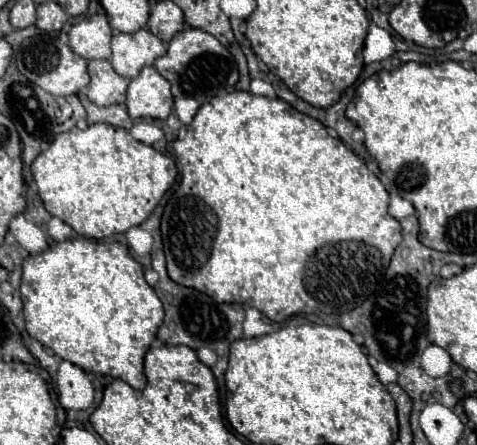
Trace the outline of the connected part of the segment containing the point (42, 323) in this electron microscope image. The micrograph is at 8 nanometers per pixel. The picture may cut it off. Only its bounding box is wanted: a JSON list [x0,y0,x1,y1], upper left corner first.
[20,238,164,390]

